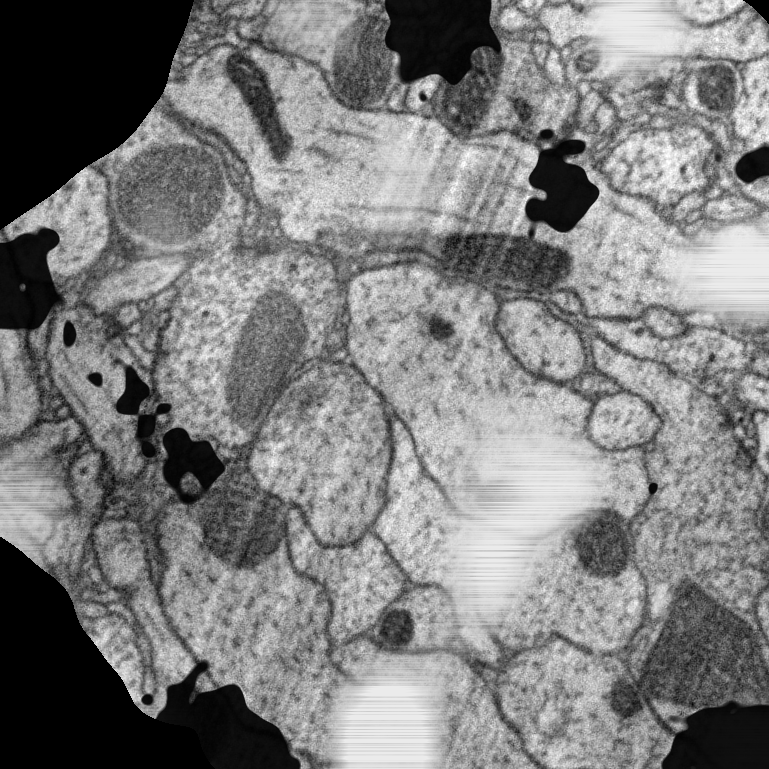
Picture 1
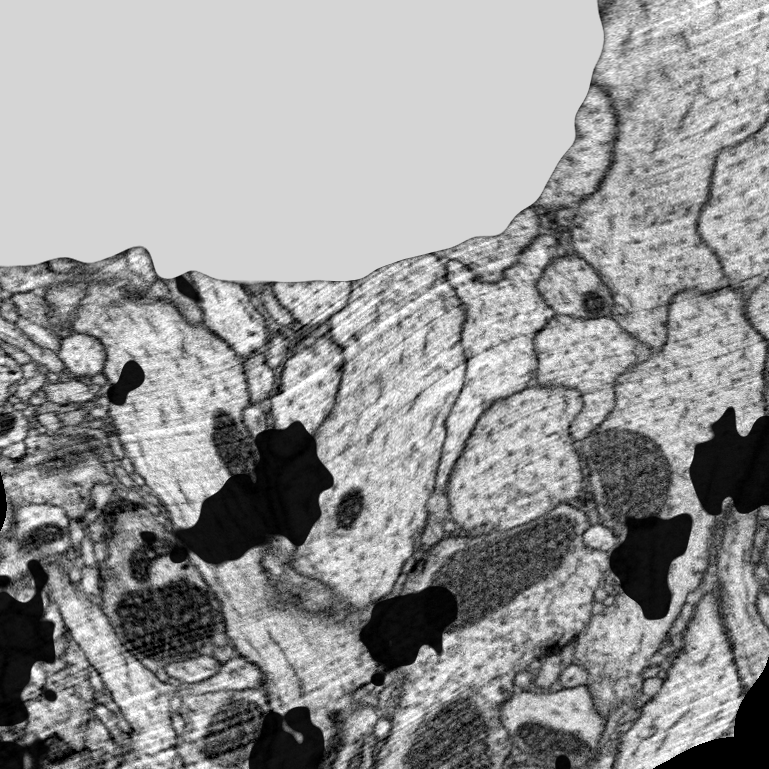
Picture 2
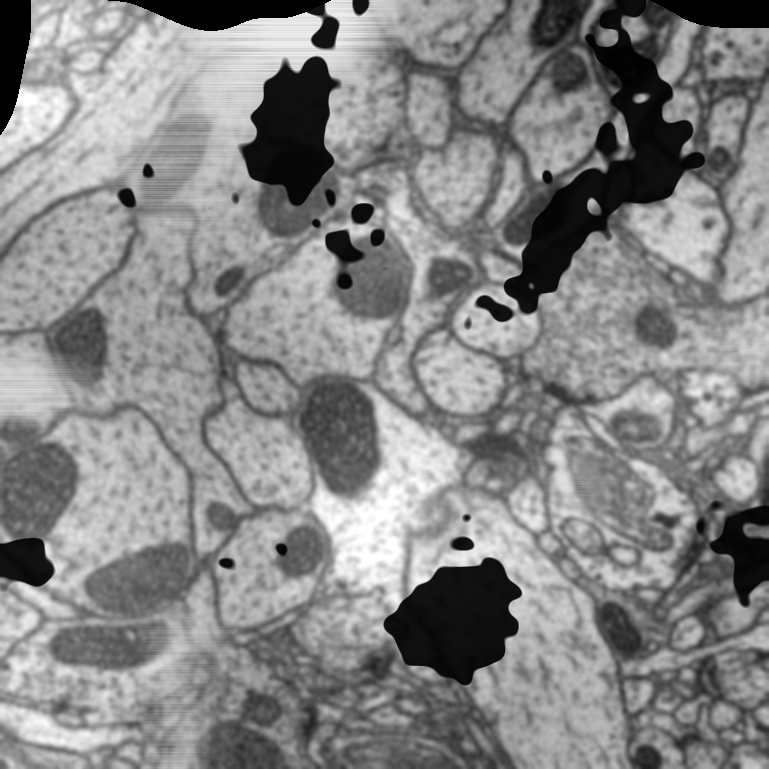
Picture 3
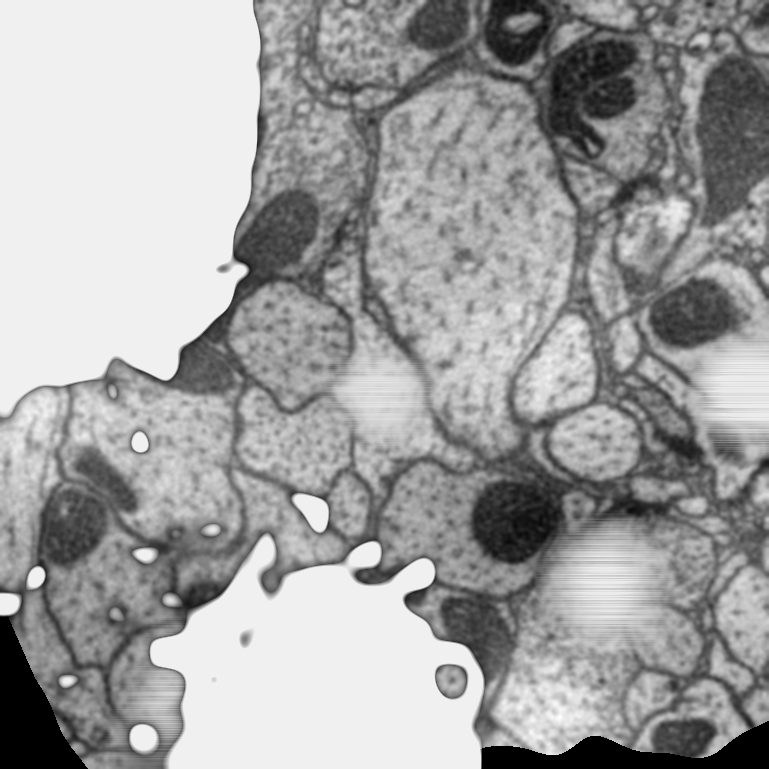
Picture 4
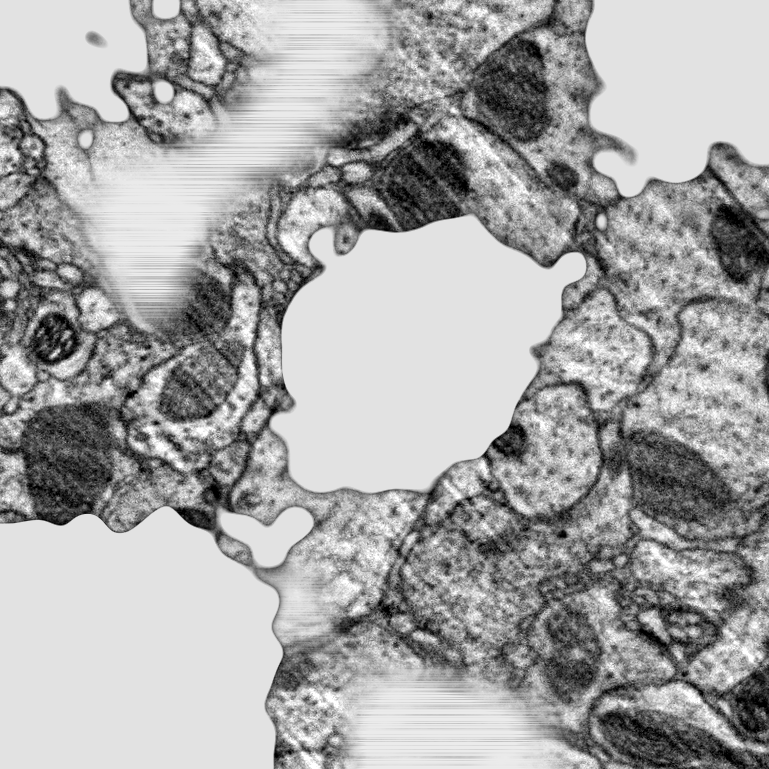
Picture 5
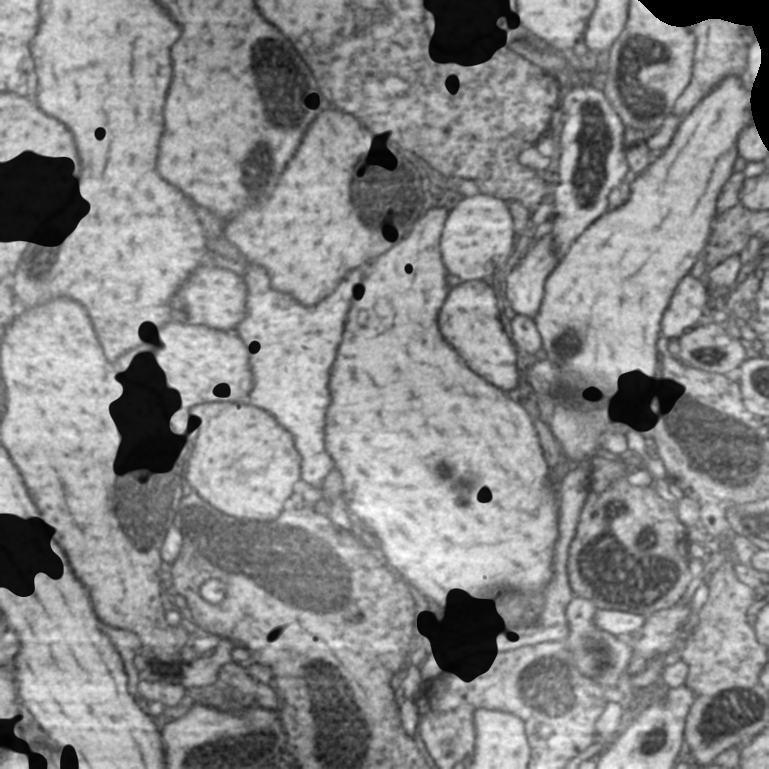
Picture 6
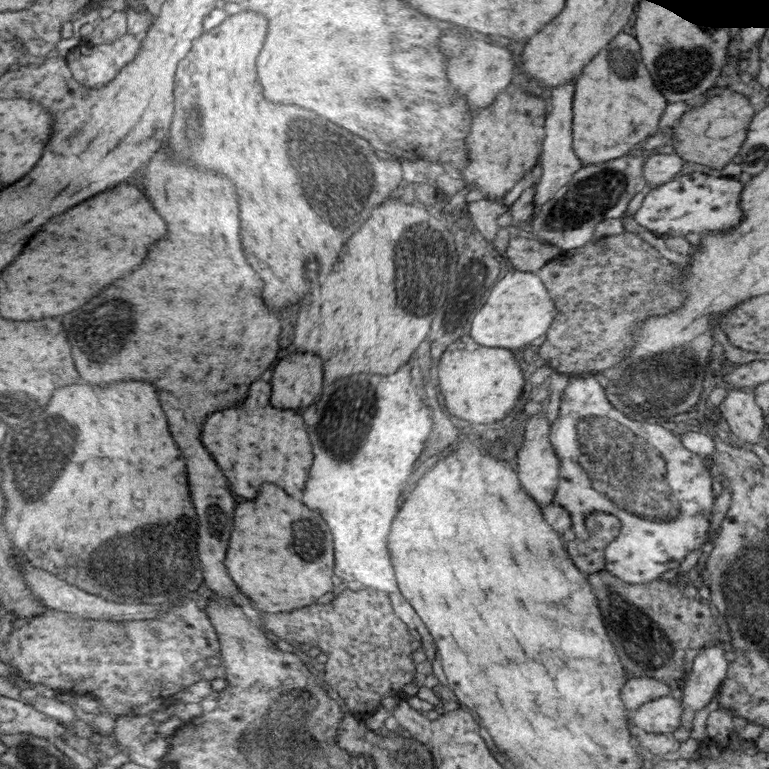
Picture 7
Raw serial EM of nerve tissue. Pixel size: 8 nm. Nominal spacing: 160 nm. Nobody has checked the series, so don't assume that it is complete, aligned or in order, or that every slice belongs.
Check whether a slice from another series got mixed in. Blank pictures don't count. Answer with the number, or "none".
none

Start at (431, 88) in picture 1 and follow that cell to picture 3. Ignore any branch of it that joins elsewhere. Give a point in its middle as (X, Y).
(636, 695)

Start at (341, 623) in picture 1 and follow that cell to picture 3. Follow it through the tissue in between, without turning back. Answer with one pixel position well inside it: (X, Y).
(272, 463)

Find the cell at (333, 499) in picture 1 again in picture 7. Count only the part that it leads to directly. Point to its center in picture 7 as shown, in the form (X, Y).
(283, 551)

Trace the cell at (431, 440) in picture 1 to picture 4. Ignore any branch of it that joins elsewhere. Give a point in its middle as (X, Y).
(475, 223)

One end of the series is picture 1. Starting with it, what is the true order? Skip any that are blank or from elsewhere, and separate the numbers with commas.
1, 2, 6, 4, 5, 7, 3

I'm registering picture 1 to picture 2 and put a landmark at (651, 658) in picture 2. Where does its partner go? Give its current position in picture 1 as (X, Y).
(83, 408)

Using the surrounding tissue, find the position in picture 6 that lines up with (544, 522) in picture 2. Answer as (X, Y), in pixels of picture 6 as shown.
(213, 512)

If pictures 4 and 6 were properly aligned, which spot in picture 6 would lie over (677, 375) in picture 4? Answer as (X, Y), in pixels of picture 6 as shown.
(560, 271)

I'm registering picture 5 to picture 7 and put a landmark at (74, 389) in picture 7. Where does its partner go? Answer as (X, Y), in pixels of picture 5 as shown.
(760, 332)

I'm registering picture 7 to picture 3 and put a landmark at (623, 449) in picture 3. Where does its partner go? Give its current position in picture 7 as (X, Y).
(637, 414)

